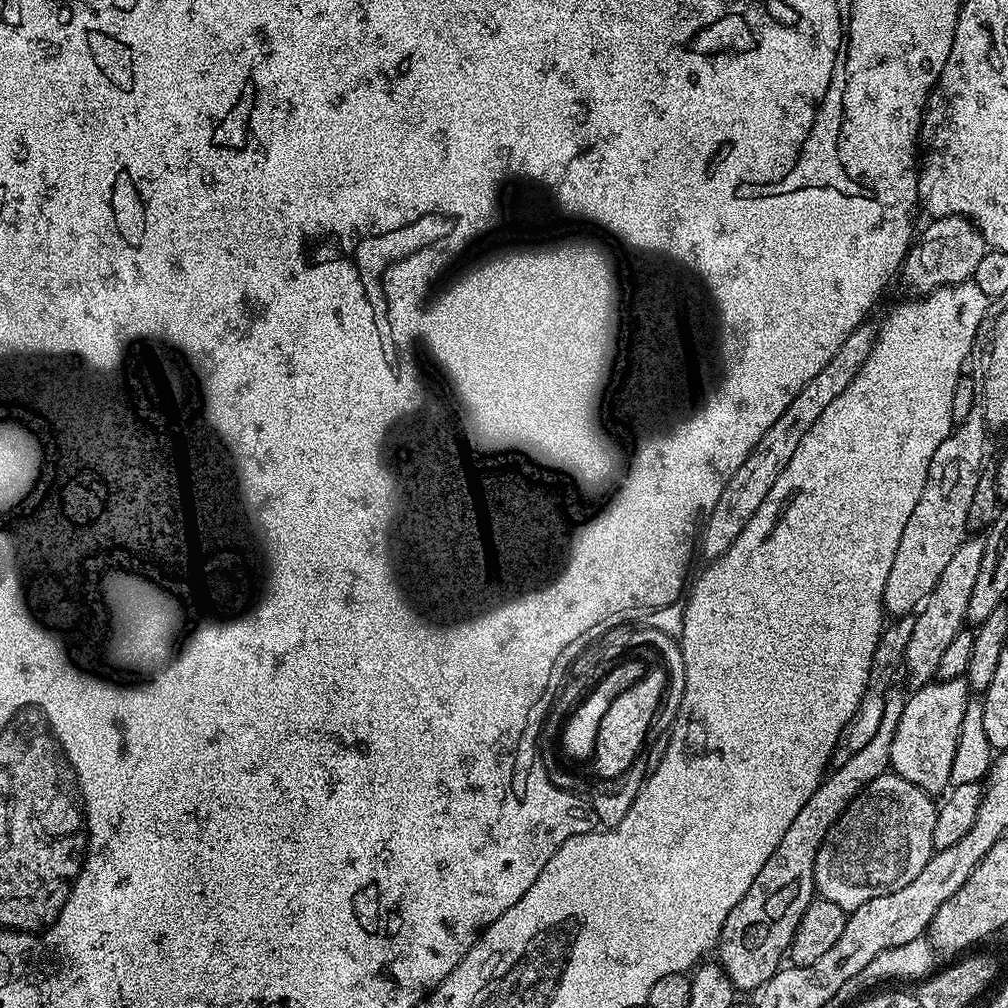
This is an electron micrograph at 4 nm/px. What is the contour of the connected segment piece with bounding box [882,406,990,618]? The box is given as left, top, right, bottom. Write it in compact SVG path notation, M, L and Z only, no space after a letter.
M977 406L970 410L970 414L966 414L966 418L959 421L953 427L952 433L942 442L942 446L938 446L938 450L934 450L934 458L930 458L930 470L926 474L926 486L922 486L922 498L918 498L918 506L914 506L914 514L910 514L910 522L906 522L906 530L902 530L902 539L898 541L898 554L894 554L894 566L890 566L890 578L886 578L886 586L884 587L883 606L885 613L889 617L899 618L912 613L919 609L924 603L924 599L928 597L934 590L934 586L938 582L938 574L942 574L942 570L950 563L950 558L954 555L954 550L958 550L958 546L966 539L968 528L966 526L966 514L969 513L970 502L973 501L974 488L978 485L978 478L982 468L985 467L984 461L984 443L988 440L990 429L984 422L984 409Z

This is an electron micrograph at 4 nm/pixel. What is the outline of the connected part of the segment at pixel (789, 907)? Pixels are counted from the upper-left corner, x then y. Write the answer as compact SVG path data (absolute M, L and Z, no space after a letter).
M896 686L889 688L887 696L883 697L880 721L870 738L870 742L861 744L857 752L853 752L847 760L839 765L840 769L837 772L829 771L825 775L824 779L820 781L819 790L804 803L802 810L798 810L798 818L794 818L794 822L790 822L790 830L786 830L786 834L782 834L782 842L778 842L774 854L770 854L770 858L766 858L766 866L762 866L762 870L758 870L758 878L754 878L750 890L746 890L742 902L738 902L738 906L734 906L734 910L730 910L730 914L720 931L718 963L730 978L733 989L740 991L741 988L744 992L753 991L752 993L755 993L764 987L764 983L775 972L780 971L782 961L792 946L792 939L796 933L798 922L802 918L806 906L811 904L814 899L816 892L814 858L818 854L828 830L834 827L836 819L846 811L850 801L860 792L863 792L871 780L889 771L892 763L890 746L894 746L894 730L898 730L898 722L902 719L902 710L906 699L905 693L900 693L898 688Z

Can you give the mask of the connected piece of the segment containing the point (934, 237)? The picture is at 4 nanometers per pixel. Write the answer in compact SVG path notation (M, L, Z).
M938 216L924 228L924 237L919 237L918 243L909 248L908 255L902 265L902 280L912 288L917 288L917 293L927 294L935 288L945 288L948 284L966 284L971 281L978 262L982 262L985 252L989 251L988 243L982 238L982 234L974 227L965 216Z

